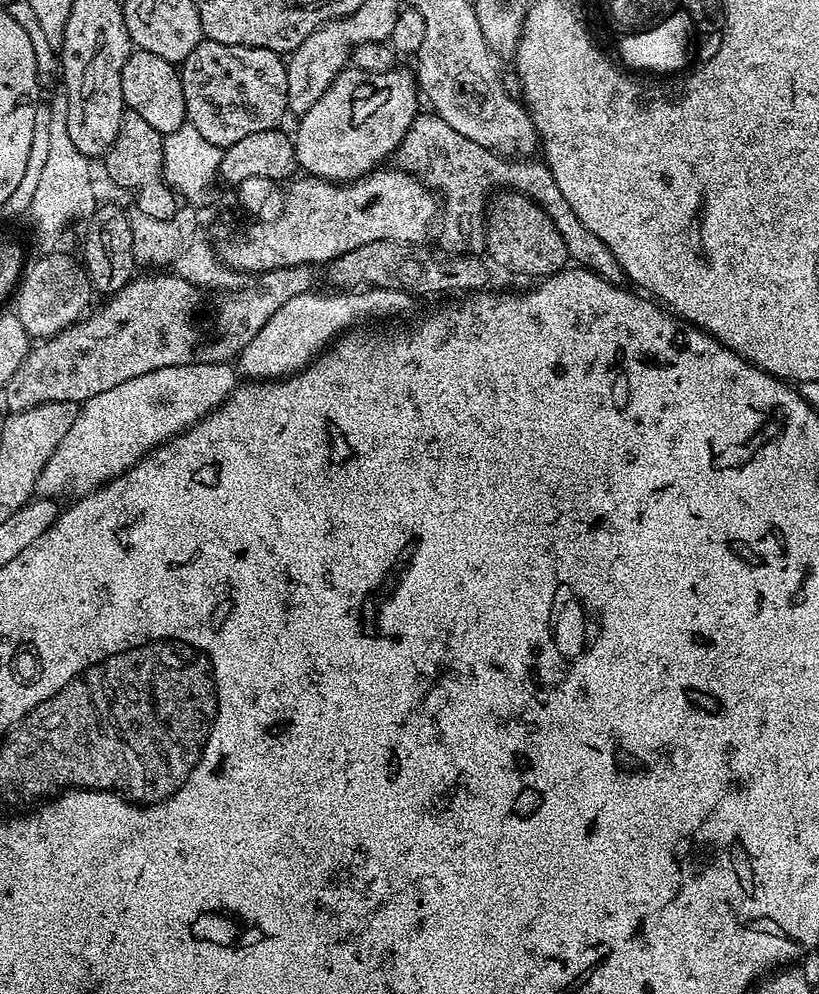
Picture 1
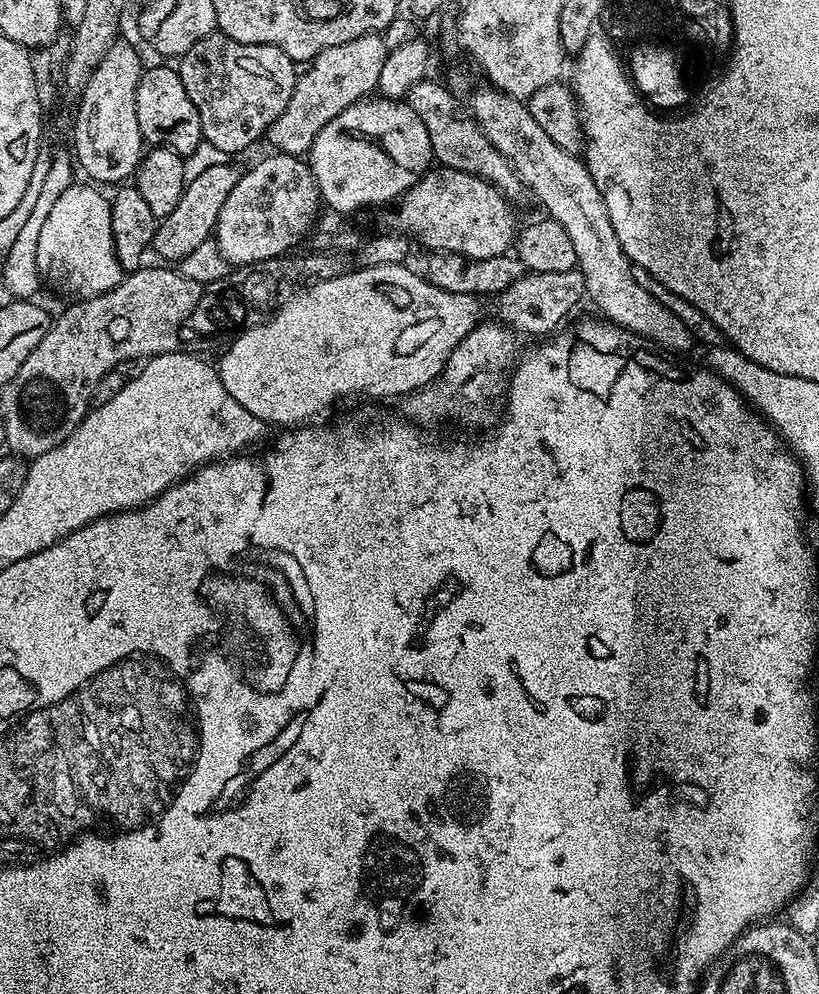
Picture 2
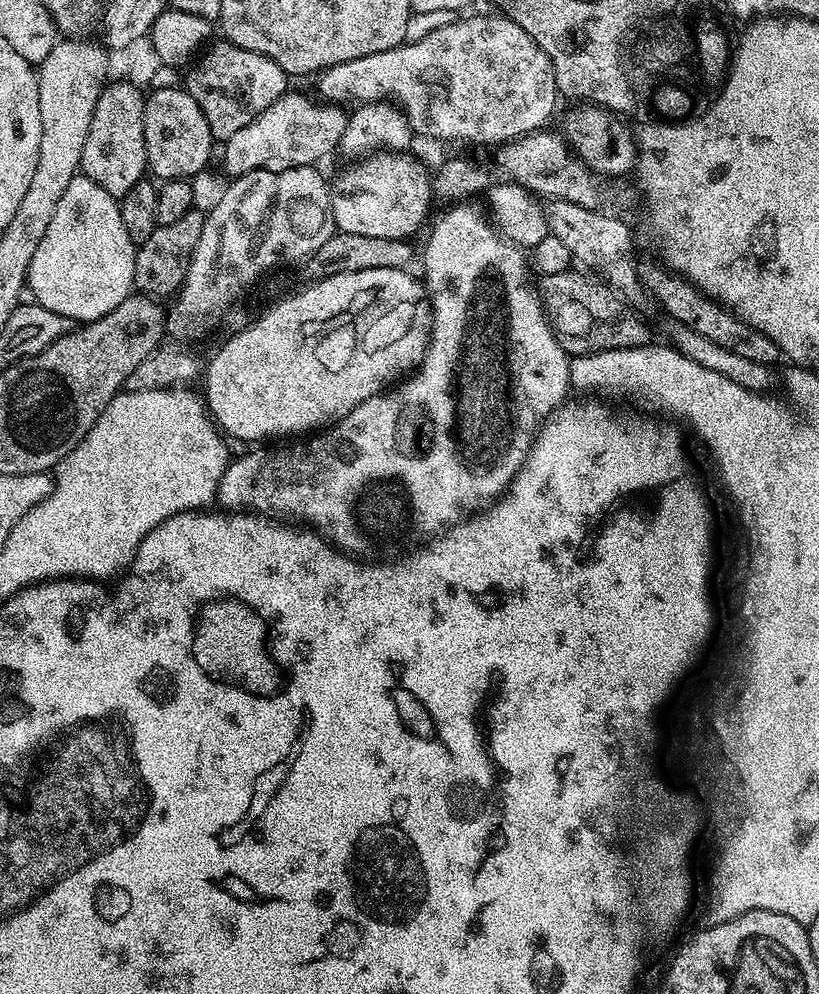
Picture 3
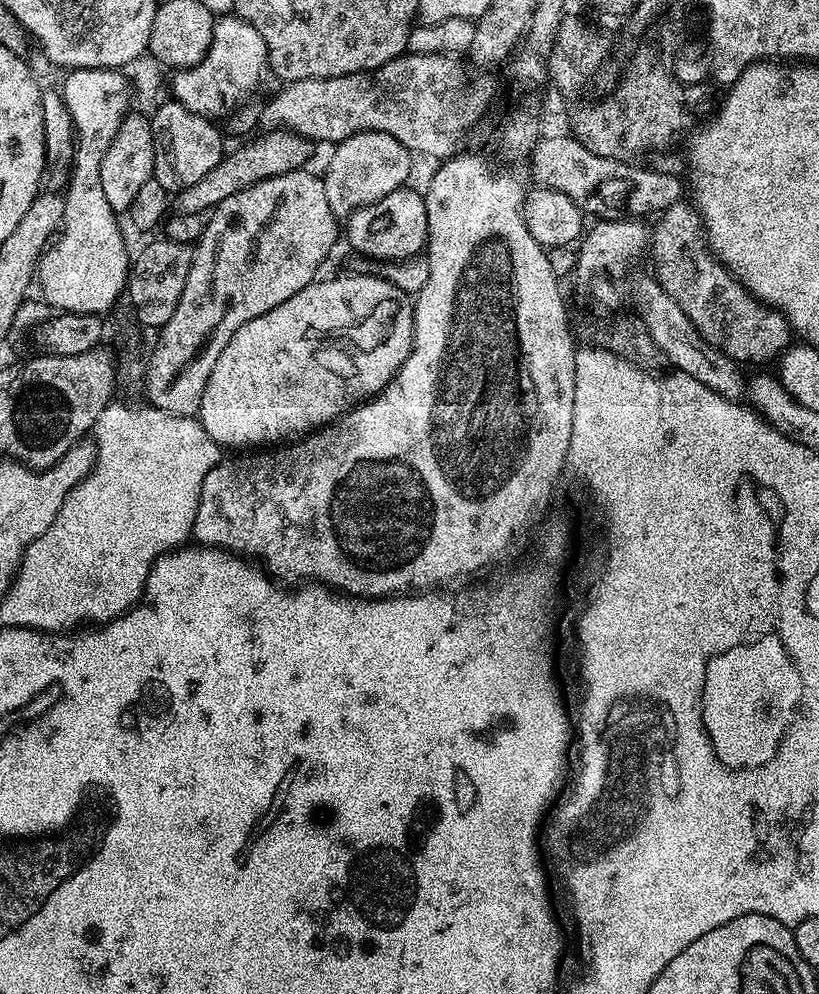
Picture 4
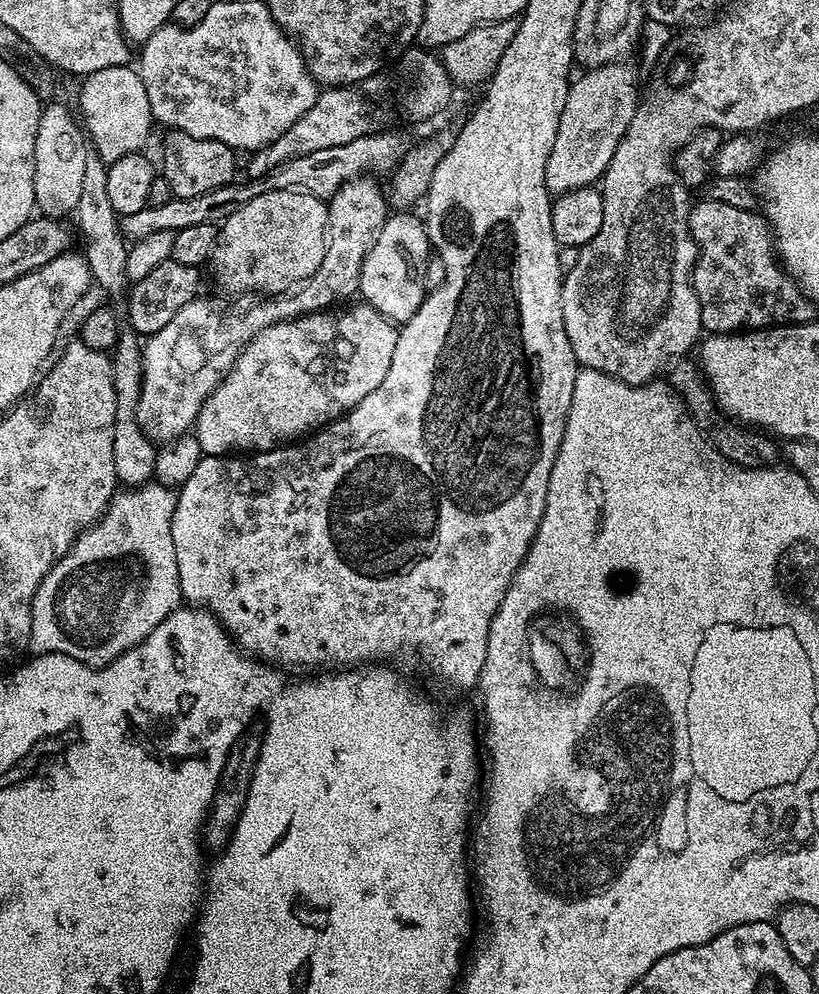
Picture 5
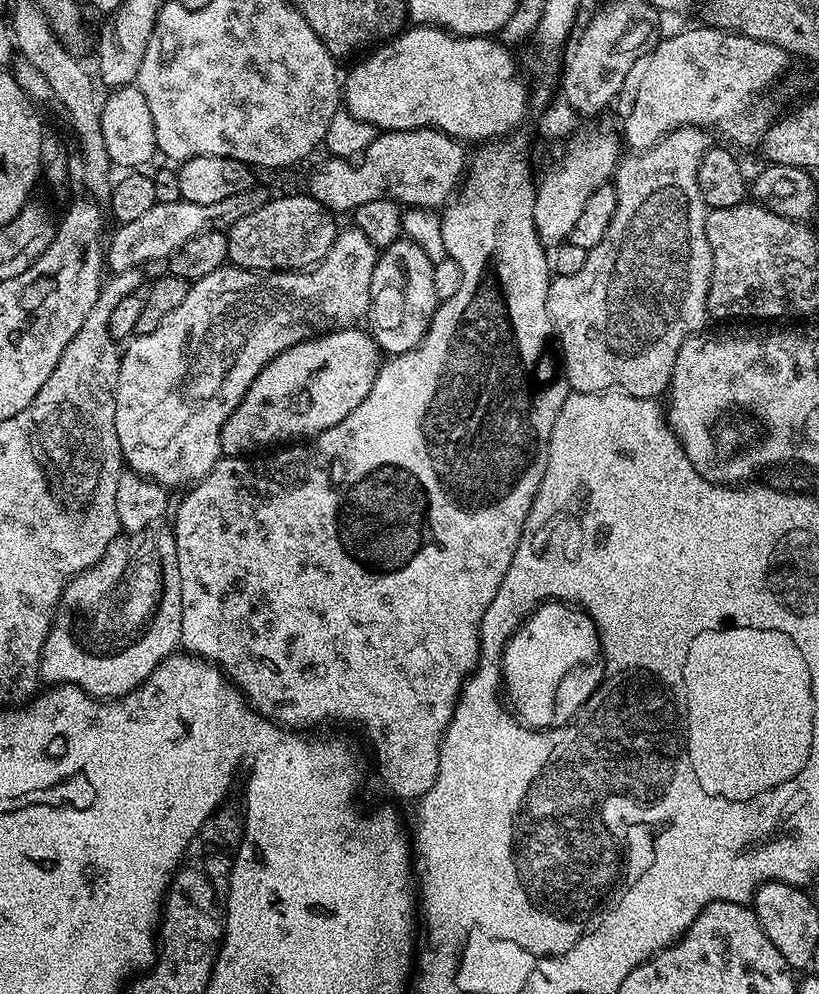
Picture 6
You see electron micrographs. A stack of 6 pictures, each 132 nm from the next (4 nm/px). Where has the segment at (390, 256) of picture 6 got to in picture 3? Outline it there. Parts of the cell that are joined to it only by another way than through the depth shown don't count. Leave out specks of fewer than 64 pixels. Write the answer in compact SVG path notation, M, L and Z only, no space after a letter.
M380 150L369 155L360 165L356 172L348 176L340 184L338 190L332 192L332 213L337 229L346 234L362 234L373 238L390 238L407 241L424 224L428 216L428 208L433 207L432 179L430 168L420 160L408 156L404 150Z

